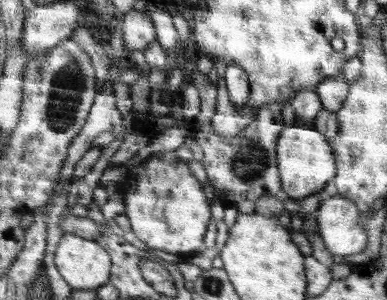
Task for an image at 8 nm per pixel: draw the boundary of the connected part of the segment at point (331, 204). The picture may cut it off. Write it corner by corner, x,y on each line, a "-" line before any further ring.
325,195
316,216
320,236
333,255
350,256
366,248
366,234
358,222
360,214
352,199

